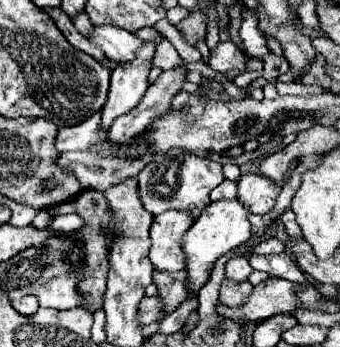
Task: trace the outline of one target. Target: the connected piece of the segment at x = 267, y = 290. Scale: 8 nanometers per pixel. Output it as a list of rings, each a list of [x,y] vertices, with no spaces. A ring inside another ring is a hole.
[[[268,277],[264,283],[256,285],[250,301],[242,309],[226,309],[218,307],[220,317],[236,317],[240,323],[246,321],[264,321],[272,315],[278,313],[290,313],[300,307],[300,297],[298,297],[298,287],[296,283],[288,283],[284,279]]]

